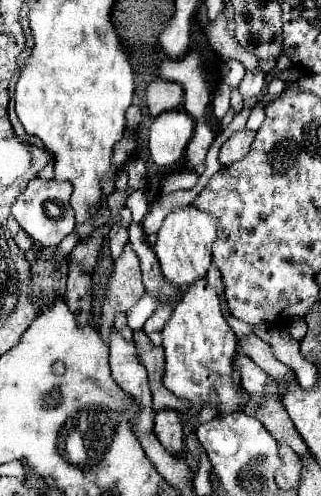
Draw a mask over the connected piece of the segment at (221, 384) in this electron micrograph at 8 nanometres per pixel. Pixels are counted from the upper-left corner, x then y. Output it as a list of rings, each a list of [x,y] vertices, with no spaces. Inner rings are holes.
[[[200,278],[188,286],[182,298],[176,302],[170,320],[162,330],[166,368],[164,384],[178,398],[186,398],[192,404],[216,404],[220,414],[238,410],[242,390],[232,384],[232,358],[236,356],[236,334],[226,324],[220,310],[216,288],[206,278]]]

